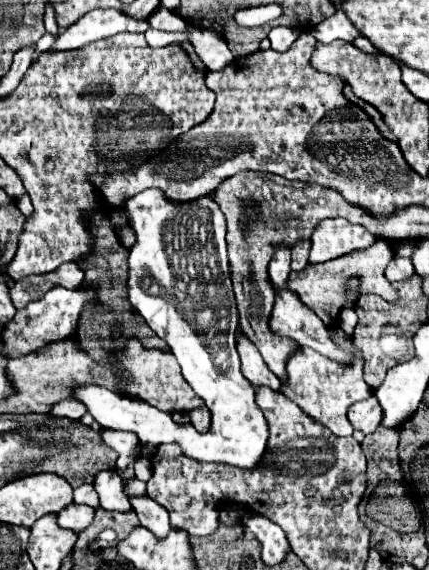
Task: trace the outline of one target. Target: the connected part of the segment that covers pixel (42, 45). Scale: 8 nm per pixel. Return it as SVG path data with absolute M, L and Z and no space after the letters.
M59 29L59 33L57 33L55 37L53 37L51 33L45 33L45 35L43 35L43 39L39 39L39 41L37 41L35 53L33 54L32 57L32 62L35 62L37 60L37 57L39 57L39 55L43 51L47 51L48 49L51 49L51 47L55 45L55 41L57 41L57 39L61 37L61 33L63 33L63 29Z

